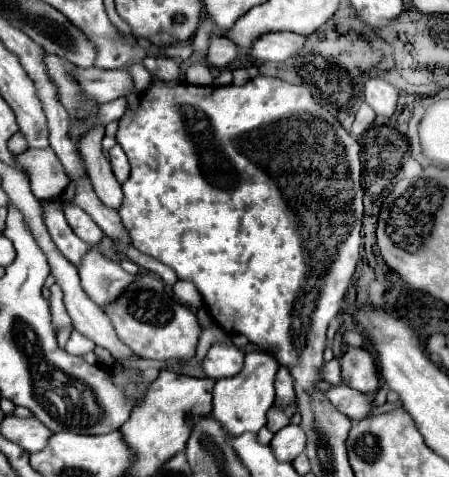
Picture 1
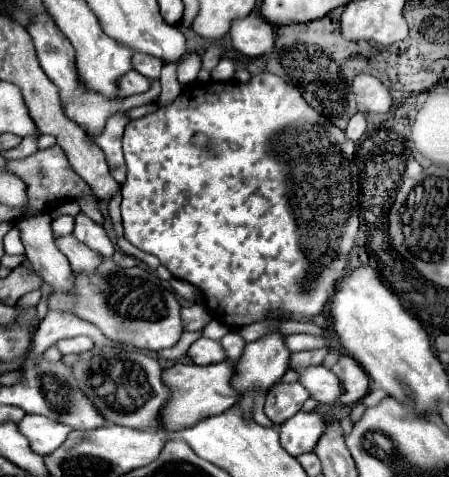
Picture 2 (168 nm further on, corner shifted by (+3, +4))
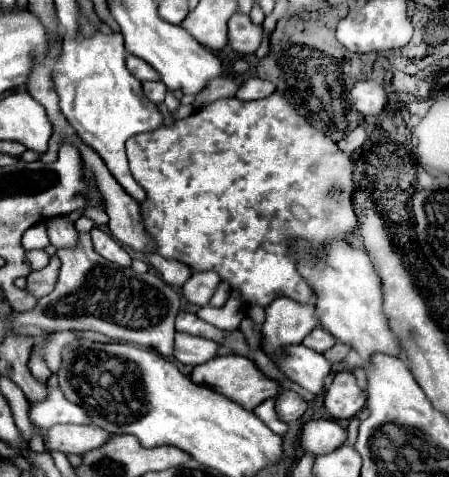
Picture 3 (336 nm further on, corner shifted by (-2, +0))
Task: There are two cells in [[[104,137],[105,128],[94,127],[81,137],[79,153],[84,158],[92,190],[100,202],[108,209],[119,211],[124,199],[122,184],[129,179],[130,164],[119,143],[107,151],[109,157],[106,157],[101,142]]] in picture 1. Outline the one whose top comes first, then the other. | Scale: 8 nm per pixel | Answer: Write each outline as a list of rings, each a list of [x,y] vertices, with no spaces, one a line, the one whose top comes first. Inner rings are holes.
[[[94,127],[85,133],[79,142],[80,151],[84,158],[86,175],[88,175],[92,190],[100,202],[108,209],[118,210],[123,205],[124,192],[122,185],[113,175],[112,168],[105,151],[102,149],[102,138],[105,128]]]
[[[117,143],[109,151],[108,160],[110,162],[113,175],[120,184],[124,184],[130,175],[130,164],[121,145]]]

